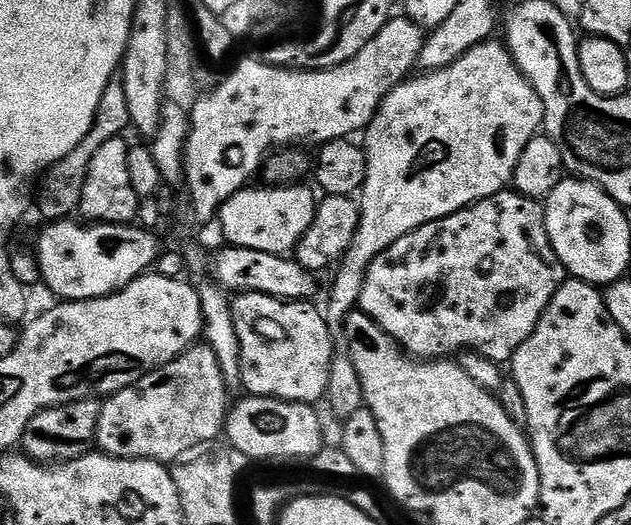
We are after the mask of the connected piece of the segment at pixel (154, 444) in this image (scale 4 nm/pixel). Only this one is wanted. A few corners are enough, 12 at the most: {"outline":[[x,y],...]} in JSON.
{"outline":[[196,343],[99,410],[108,456],[182,461],[220,439],[229,389]]}

